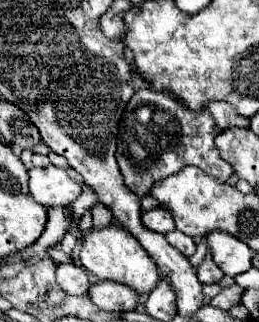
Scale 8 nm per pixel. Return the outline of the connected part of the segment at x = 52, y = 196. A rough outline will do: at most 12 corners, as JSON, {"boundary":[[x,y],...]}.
{"boundary":[[65,168],[29,170],[29,190],[43,206],[69,206],[81,184]]}

